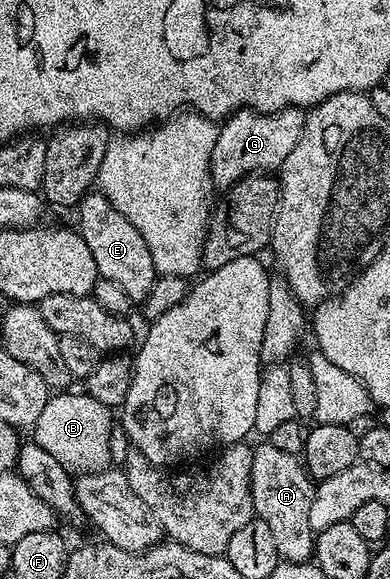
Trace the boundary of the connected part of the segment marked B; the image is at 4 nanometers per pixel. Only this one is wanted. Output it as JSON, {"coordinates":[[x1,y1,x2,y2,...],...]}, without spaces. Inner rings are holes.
{"coordinates":[[62,392,49,397,32,425,33,441,48,454,53,454,69,471,78,474,105,471,111,465,113,411,86,392,70,393]]}

